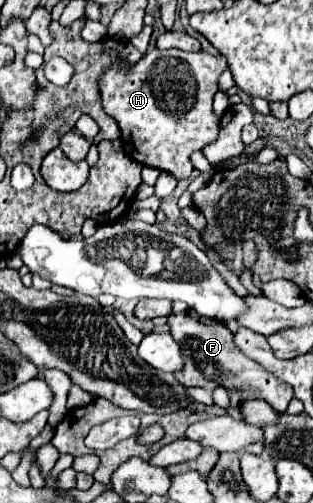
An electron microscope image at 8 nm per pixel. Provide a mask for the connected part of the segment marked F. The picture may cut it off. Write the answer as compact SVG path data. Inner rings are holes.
M187 310L181 314L167 316L167 326L171 336L179 342L181 354L183 354L183 368L175 372L175 378L181 380L183 386L203 386L207 390L213 390L215 386L223 384L227 390L241 390L243 400L261 398L269 402L279 412L285 412L289 400L293 398L293 388L279 378L275 378L269 370L265 370L261 364L253 362L251 358L245 358L237 346L233 346L233 334L231 330L221 324L213 322L209 318L201 318L195 310Z

